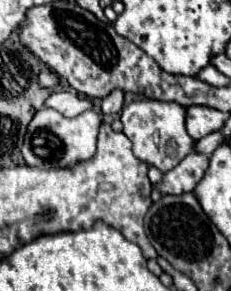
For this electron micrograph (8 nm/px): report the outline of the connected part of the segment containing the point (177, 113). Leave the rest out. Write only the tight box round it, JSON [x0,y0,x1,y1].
[121,99,195,171]

